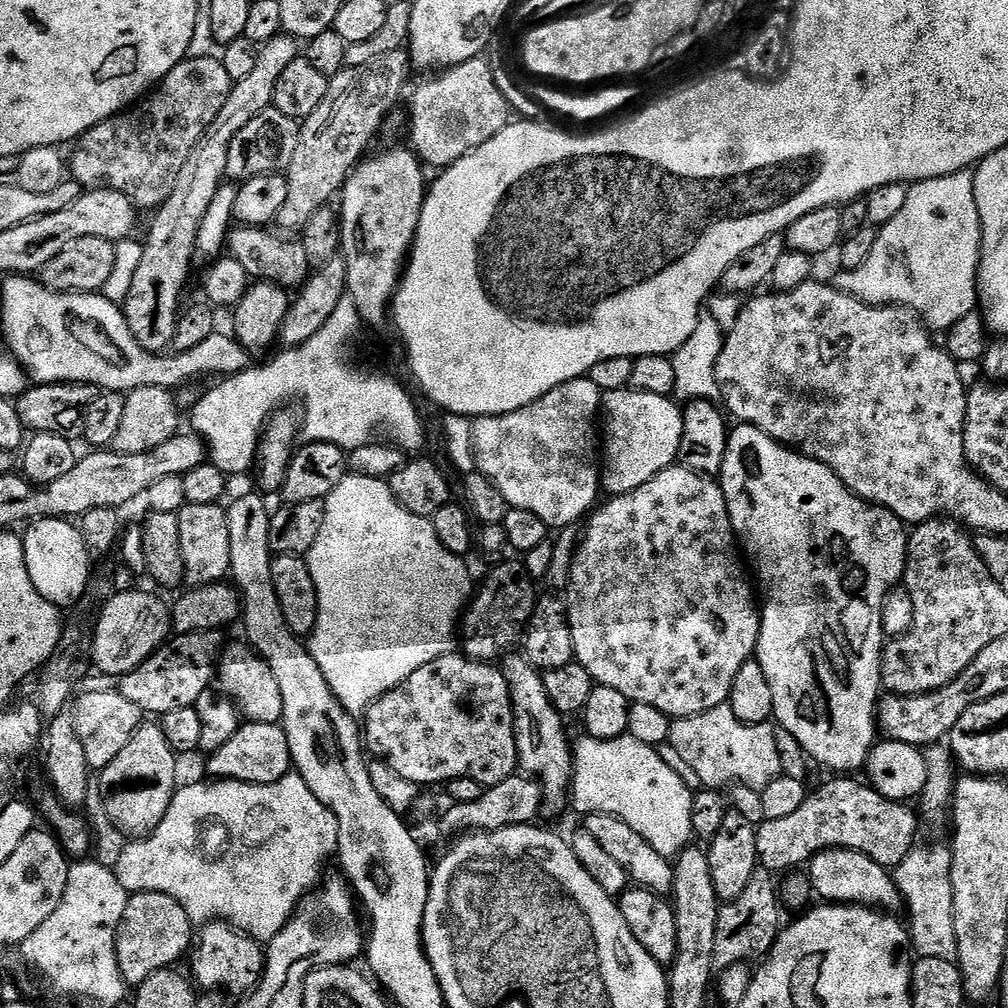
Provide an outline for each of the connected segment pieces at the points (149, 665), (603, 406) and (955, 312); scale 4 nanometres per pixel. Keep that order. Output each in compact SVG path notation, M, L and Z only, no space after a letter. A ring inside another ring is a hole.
M199 631L173 635L173 640L164 642L136 669L119 677L118 691L123 698L132 702L141 713L163 714L172 708L188 706L195 696L204 692L208 684L208 671L213 671L214 660L208 657L208 644Z
M608 390L603 393L598 409L598 452L602 459L598 464L600 486L609 497L624 496L633 492L638 486L650 482L662 470L673 467L678 460L681 428L684 425L679 407L672 405L673 401L666 396L646 394L635 390Z
M965 170L955 172L954 174L946 174L942 178L930 178L929 180L921 180L907 189L908 197L904 200L904 205L889 218L876 234L874 242L874 250L870 250L870 258L866 258L866 262L862 262L862 266L851 269L847 274L838 281L840 291L847 292L856 297L857 300L863 301L864 304L894 304L901 308L909 308L911 312L916 313L929 329L946 330L950 326L954 326L954 322L958 322L958 318L962 318L966 314L972 312L978 304L976 295L976 271L980 265L980 215L978 214L978 206L974 198L974 175L971 171Z

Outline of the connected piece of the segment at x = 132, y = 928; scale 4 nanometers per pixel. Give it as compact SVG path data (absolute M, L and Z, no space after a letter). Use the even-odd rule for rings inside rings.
M135 892L127 897L113 928L113 958L127 985L135 986L151 972L171 967L192 940L191 917L176 900L161 892Z

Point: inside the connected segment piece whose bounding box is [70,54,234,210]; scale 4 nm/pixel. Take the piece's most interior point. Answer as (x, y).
(124, 154)

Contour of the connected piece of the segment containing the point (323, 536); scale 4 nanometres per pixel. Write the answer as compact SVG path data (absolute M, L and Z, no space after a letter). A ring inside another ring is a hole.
M348 474L337 481L331 494L323 501L320 529L316 531L316 536L313 537L312 543L306 549L308 573L312 579L312 586L316 591L316 623L307 637L309 640L306 640L306 647L309 655L312 656L318 666L318 670L324 675L329 690L336 696L341 705L348 706L348 703L360 703L361 706L364 706L375 700L381 693L387 692L389 688L394 687L413 668L429 659L430 654L439 649L436 647L451 632L454 632L452 615L455 614L456 603L460 600L460 592L456 589L456 583L460 580L460 562L462 560L459 555L451 553L450 550L442 546L435 536L431 523L423 515L406 510L395 500L383 479L375 476Z

